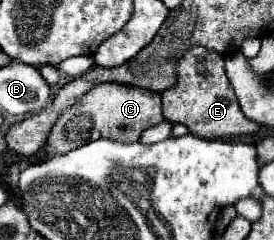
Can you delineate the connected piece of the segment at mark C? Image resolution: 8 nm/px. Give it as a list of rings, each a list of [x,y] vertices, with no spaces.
[[[114,82],[96,84],[84,96],[80,96],[76,104],[70,106],[70,110],[66,110],[56,120],[42,150],[46,158],[52,158],[52,156],[66,154],[74,148],[80,148],[82,144],[88,144],[90,140],[98,140],[98,138],[108,138],[108,140],[130,144],[130,142],[136,142],[146,128],[160,124],[162,120],[164,116],[162,116],[160,94],[154,94],[142,88],[128,88]]]

